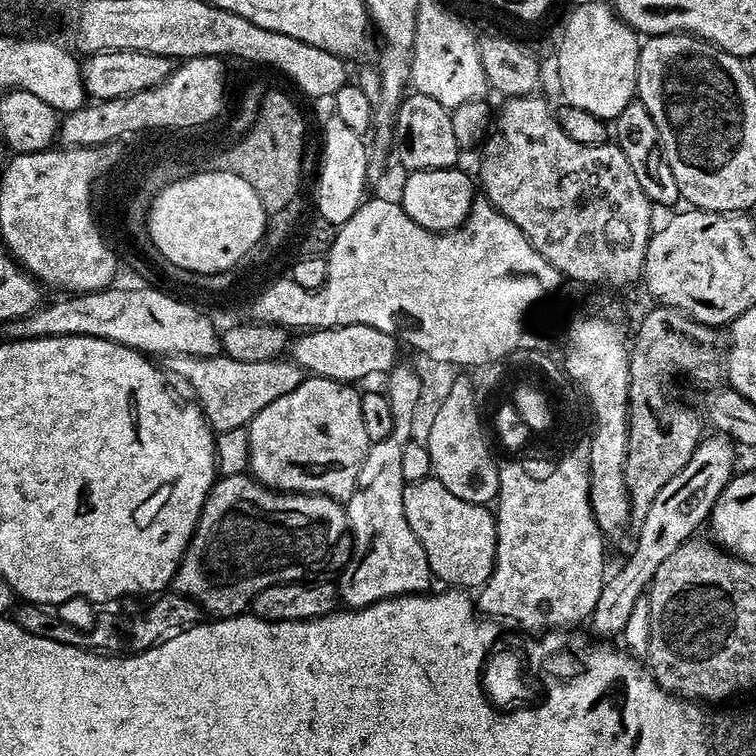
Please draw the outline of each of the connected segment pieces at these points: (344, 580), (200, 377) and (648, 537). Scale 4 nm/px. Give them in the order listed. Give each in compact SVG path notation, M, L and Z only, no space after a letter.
M397 366L387 373L386 380L388 380L386 395L390 402L390 412L394 414L394 426L390 434L386 434L386 438L369 443L368 452L360 467L356 488L352 491L352 497L346 502L350 540L352 536L352 561L345 566L344 573L341 574L340 580L338 579L338 587L341 601L349 609L365 608L374 602L393 600L396 596L424 594L434 584L432 571L426 562L426 550L422 550L402 510L402 490L405 485L402 478L402 446L414 436L412 423L416 420L416 407L420 404L420 376L412 368Z
M217 354L215 356L173 356L172 368L196 391L195 399L204 409L204 416L217 433L245 427L274 398L290 394L306 379L306 373L299 364L288 358L244 362Z
M723 433L705 437L691 455L690 462L658 492L646 518L639 523L640 530L634 551L624 567L605 581L590 617L590 625L602 635L599 637L612 638L614 634L618 636L623 633L636 599L648 590L653 578L659 575L662 562L670 558L678 546L691 539L703 522L705 525L711 517L717 498L735 475L736 451L738 450L732 438Z

